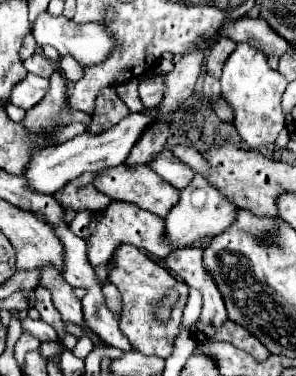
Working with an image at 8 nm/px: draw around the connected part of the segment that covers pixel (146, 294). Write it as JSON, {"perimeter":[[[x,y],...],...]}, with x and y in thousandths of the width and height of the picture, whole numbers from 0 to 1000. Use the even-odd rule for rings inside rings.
{"perimeter":[[[409,649],[375,691],[368,691],[368,750],[382,750],[409,787],[416,787],[416,809],[422,809],[422,835],[409,840],[409,883],[429,894],[429,904],[443,910],[443,920],[476,936],[476,941],[524,941],[544,952],[564,952],[584,931],[584,904],[605,888],[605,862],[611,862],[611,835],[618,835],[618,814],[632,803],[632,761],[605,745],[591,745],[551,707],[537,707],[530,697],[517,697],[510,686],[490,681],[490,670],[476,670],[470,660],[443,654],[443,649]],[[571,766],[598,766],[605,771],[605,803],[584,819],[584,840],[564,862],[544,862],[517,846],[517,819],[524,809],[544,798],[551,777]]]}

